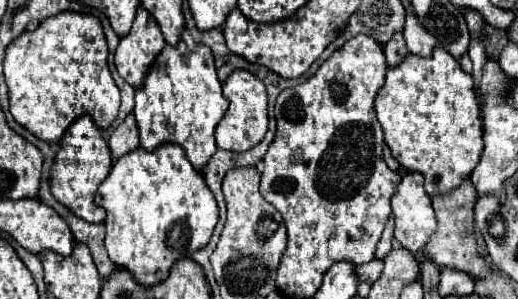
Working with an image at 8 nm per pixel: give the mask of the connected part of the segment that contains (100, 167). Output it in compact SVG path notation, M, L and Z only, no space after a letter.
M90 116L76 118L60 140L60 150L56 152L52 170L50 170L50 192L52 196L62 202L68 210L88 222L104 222L106 210L94 204L94 194L100 182L108 176L112 168L112 156L108 150L106 140L102 138L100 128L92 122Z

